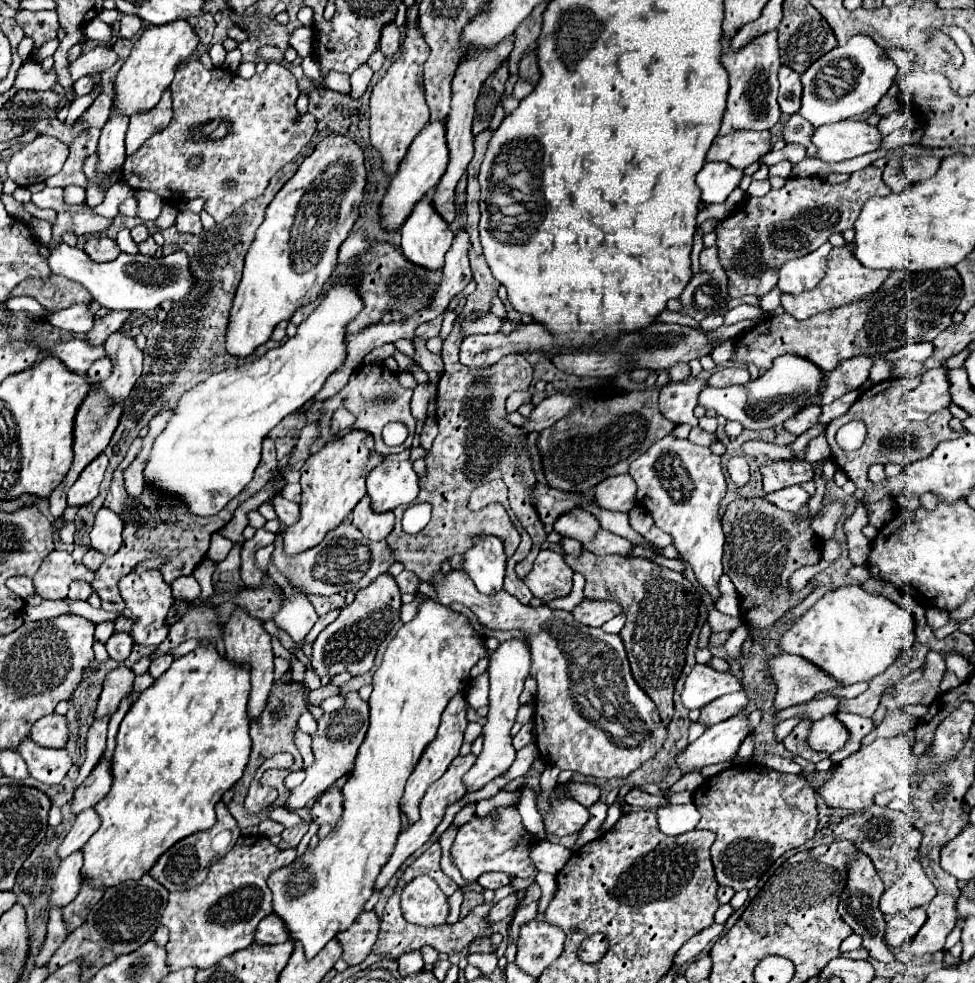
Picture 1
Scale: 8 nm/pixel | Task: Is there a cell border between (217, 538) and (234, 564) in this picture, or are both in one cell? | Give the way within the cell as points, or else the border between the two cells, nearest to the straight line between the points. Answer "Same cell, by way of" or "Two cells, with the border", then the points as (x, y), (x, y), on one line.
Two cells, with the border (216, 565), (227, 558), (234, 543)

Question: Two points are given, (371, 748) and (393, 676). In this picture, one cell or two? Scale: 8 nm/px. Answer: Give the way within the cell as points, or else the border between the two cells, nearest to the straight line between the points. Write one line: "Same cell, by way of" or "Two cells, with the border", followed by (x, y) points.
Same cell, by way of (396, 705)

